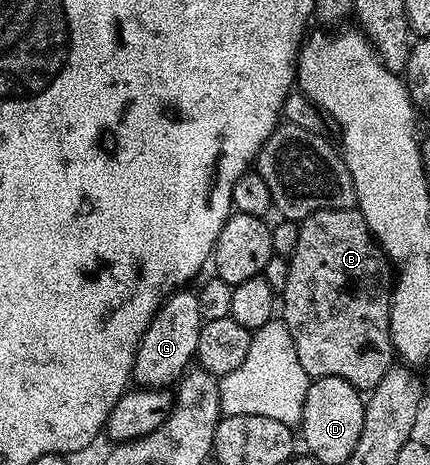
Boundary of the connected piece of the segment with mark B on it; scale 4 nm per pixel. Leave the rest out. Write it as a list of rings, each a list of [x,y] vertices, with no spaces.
[[[357,208],[323,209],[312,212],[311,215],[303,219],[299,226],[298,244],[289,258],[286,287],[282,294],[280,309],[282,319],[290,331],[290,339],[294,339],[294,351],[298,351],[298,363],[302,363],[302,367],[306,367],[309,378],[337,377],[338,379],[346,379],[346,383],[350,383],[356,389],[371,391],[375,389],[376,384],[384,378],[386,371],[394,364],[394,350],[390,339],[390,307],[392,306],[390,294],[394,284],[394,273],[390,268],[390,262],[384,256],[384,250],[377,245],[375,237],[368,229],[368,224]]]

